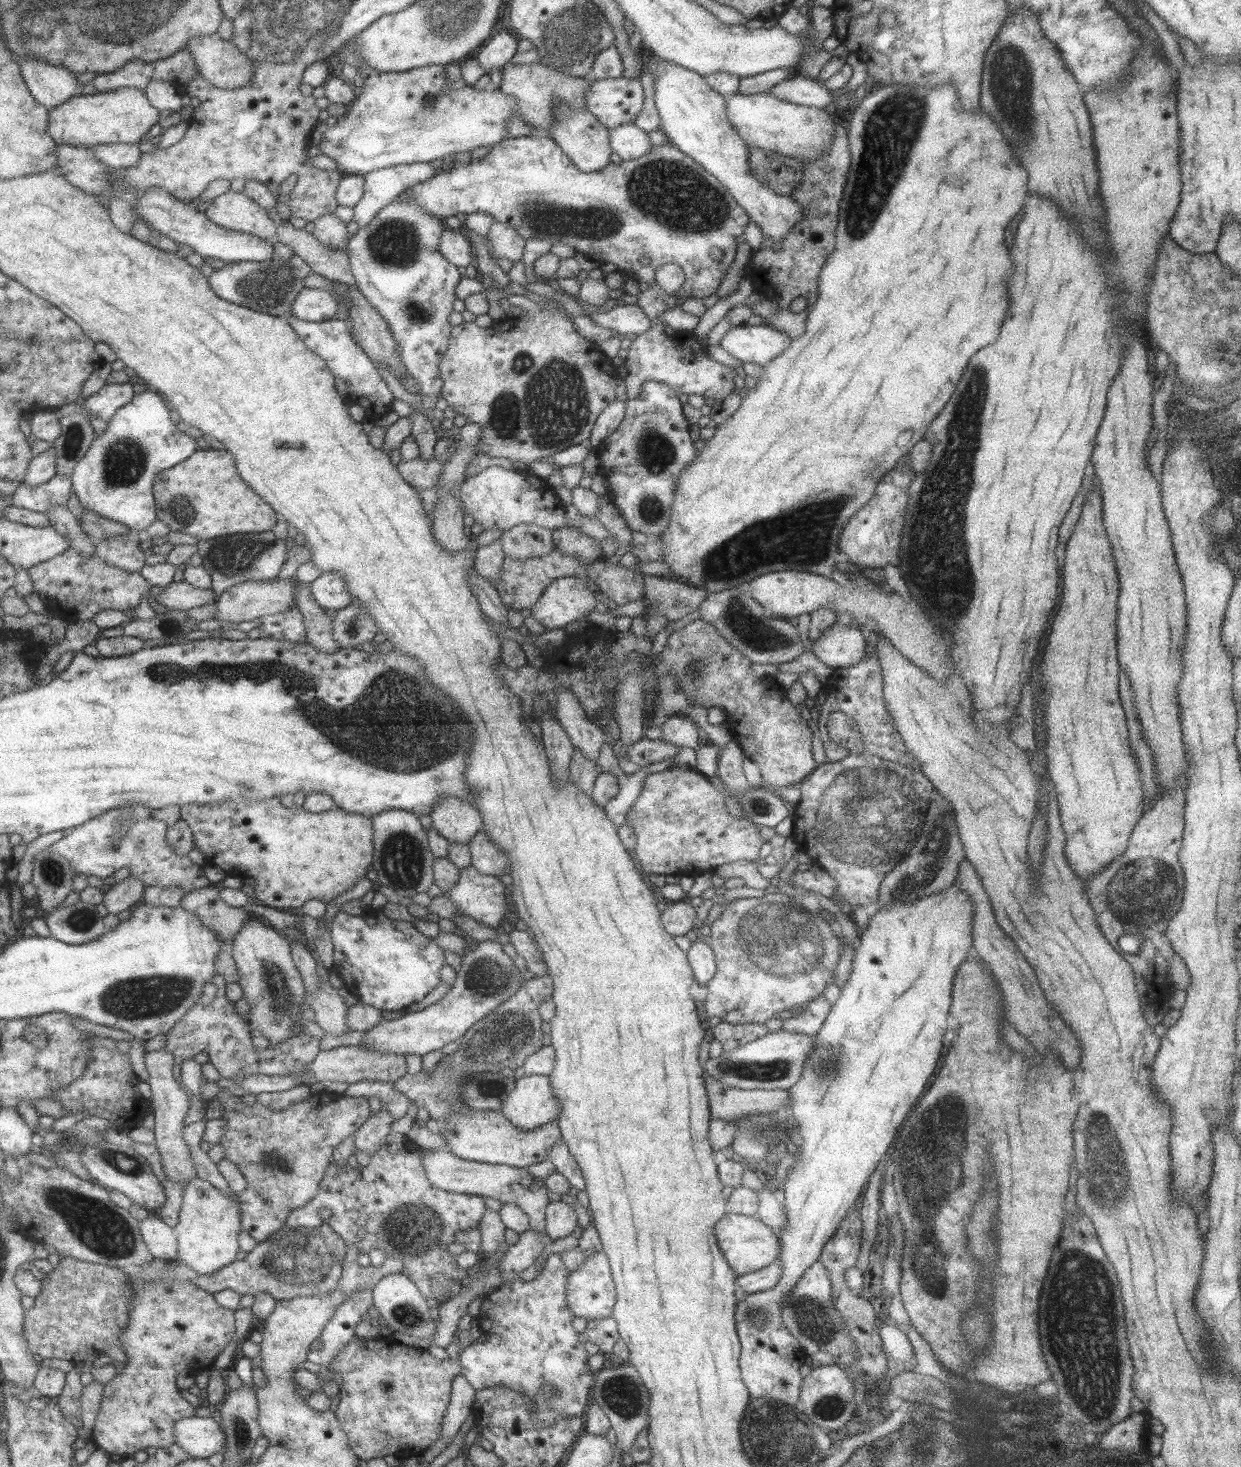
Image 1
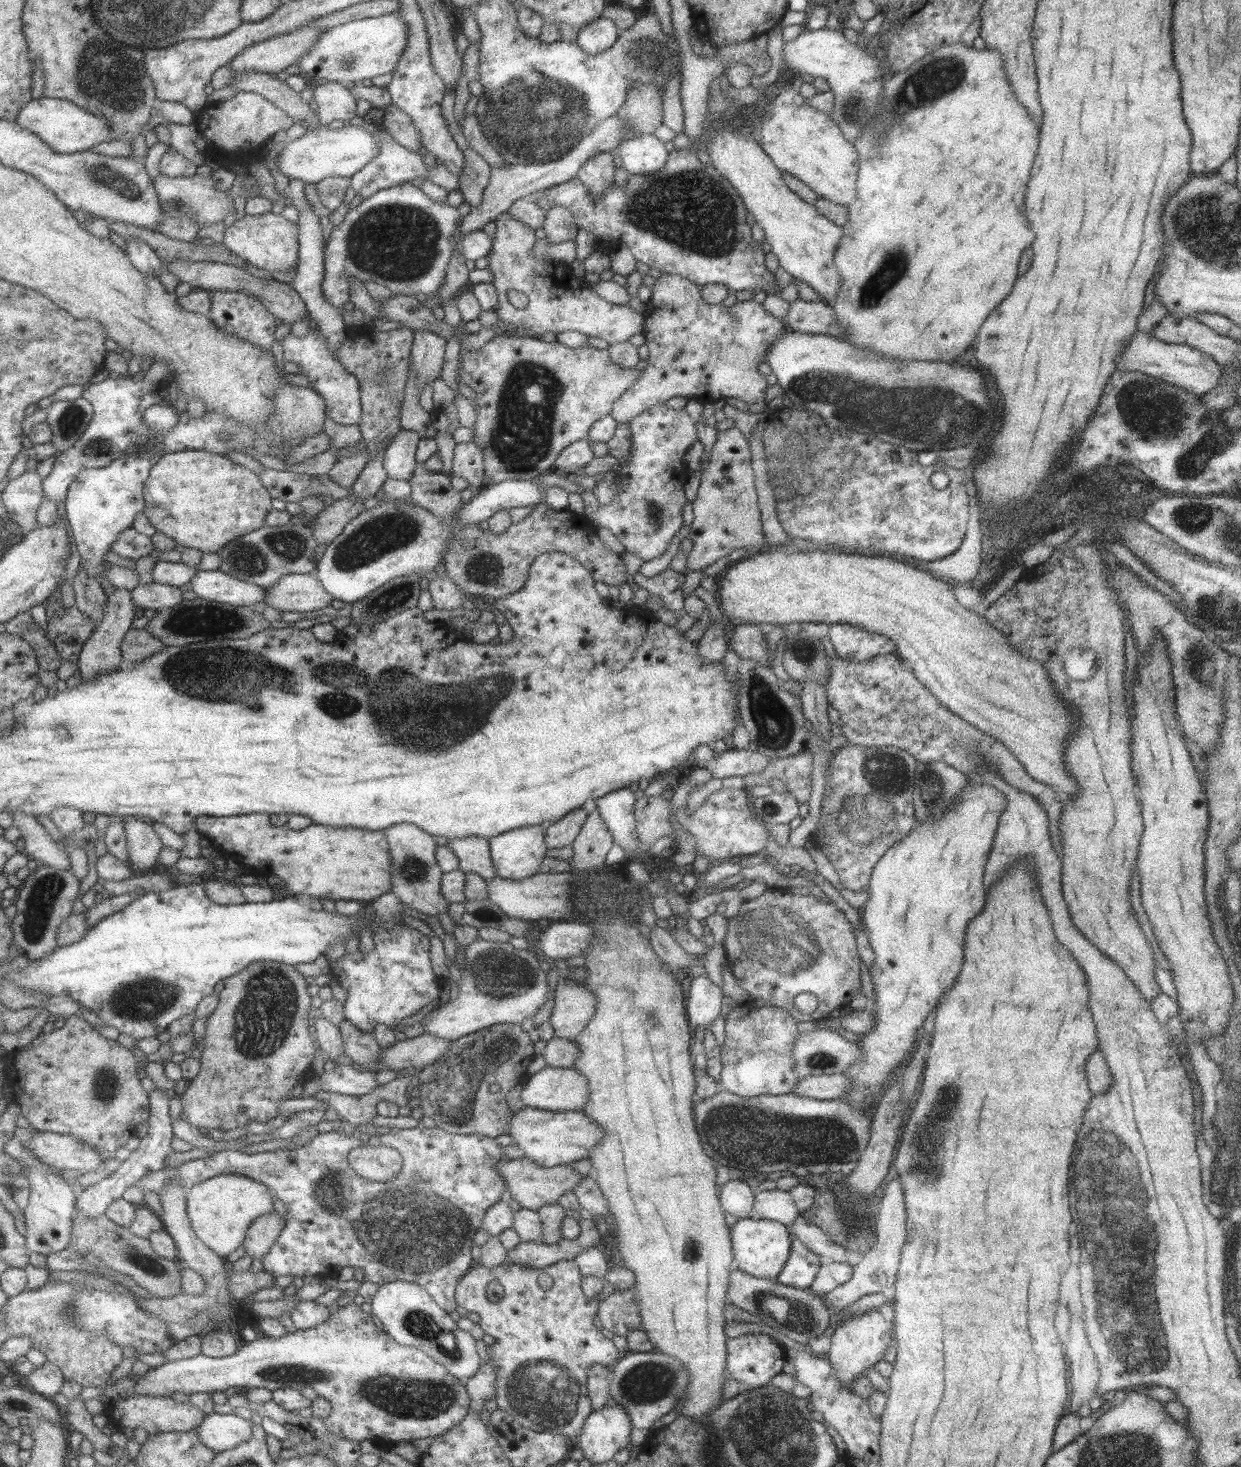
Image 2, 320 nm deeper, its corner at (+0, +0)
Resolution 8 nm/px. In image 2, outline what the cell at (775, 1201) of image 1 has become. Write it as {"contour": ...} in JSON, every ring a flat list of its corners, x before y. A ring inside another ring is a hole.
{"contour":[[797,1214,797,1219,793,1220,793,1225,790,1228,791,1236,797,1237,797,1240,811,1250,813,1254,819,1257,830,1259,831,1262,841,1262,852,1264,855,1257,848,1258,845,1256,846,1251,839,1247,839,1244,834,1244,827,1236,823,1234,817,1226,811,1225,807,1220,803,1219,800,1214]]}

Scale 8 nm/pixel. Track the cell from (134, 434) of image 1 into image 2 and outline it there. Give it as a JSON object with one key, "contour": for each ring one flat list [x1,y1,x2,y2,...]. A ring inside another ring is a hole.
{"contour":[[154,405,144,415,145,422,154,430,156,436,146,454,140,456,123,456,105,468,82,470,82,473,71,484,65,501,66,516,70,520,73,538,78,554,82,558,79,564,80,572,86,572,91,578,96,578,104,572,105,556,111,551,117,539,124,530,130,529,135,522,135,516,144,512,146,507,146,484,153,466,159,462,163,454,162,438,179,420,175,408]]}

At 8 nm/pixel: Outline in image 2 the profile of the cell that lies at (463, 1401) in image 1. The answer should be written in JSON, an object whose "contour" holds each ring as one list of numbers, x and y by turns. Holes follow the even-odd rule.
{"contour":[[404,1281,379,1285,375,1295,371,1297,371,1310,373,1319,395,1342,421,1350,453,1377,464,1381,477,1372,479,1354,475,1347,476,1340,459,1329,449,1313,439,1308,431,1296,418,1285]]}

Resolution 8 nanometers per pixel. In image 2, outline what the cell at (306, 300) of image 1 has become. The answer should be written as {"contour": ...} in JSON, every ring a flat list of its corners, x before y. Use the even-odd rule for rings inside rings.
{"contour":[[405,182,377,190,349,209,341,223,329,230,324,250,324,277,321,282,323,298,341,310,350,301,349,278,375,282,385,286,395,295,415,296,418,293,434,295,445,282,445,270,452,256,453,232,459,220,459,211,445,202,434,202,418,186]]}

